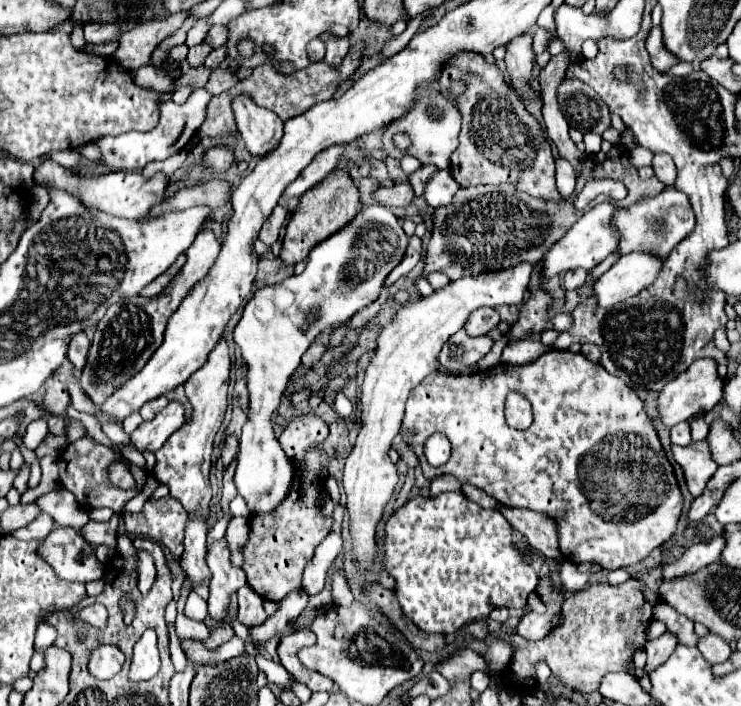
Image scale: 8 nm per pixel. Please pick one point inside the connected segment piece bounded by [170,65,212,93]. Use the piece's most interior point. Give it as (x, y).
(197, 77)

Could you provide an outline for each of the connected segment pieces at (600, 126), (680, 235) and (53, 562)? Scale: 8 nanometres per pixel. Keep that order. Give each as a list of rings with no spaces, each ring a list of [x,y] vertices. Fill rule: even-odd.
[[[564,79],[558,87],[562,113],[570,127],[580,131],[604,133],[610,127],[610,113],[600,95],[580,79]]]
[[[664,189],[660,195],[656,197],[644,197],[628,207],[618,209],[612,219],[610,225],[618,231],[620,241],[616,247],[618,255],[626,255],[632,251],[640,251],[640,253],[650,253],[654,257],[666,259],[670,255],[670,251],[686,237],[692,233],[692,225],[694,225],[694,213],[690,207],[690,201],[686,199],[686,195],[678,189]]]
[[[56,527],[38,545],[38,557],[64,581],[102,579],[102,563],[96,559],[94,547],[72,527]]]

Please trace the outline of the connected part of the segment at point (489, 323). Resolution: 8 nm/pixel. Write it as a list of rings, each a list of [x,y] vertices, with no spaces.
[[[480,307],[480,309],[476,309],[470,315],[470,319],[466,321],[464,327],[466,327],[466,331],[470,335],[478,337],[478,335],[490,333],[490,329],[494,329],[498,323],[500,323],[500,315],[498,315],[496,309],[492,309],[492,307]]]

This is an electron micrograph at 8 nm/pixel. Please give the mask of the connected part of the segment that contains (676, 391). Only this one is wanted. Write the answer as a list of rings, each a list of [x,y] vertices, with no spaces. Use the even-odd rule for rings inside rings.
[[[696,359],[678,379],[672,379],[666,383],[658,395],[658,413],[666,429],[672,429],[674,425],[688,421],[694,415],[708,413],[716,403],[722,401],[722,379],[718,379],[718,371],[712,363],[712,359]]]

